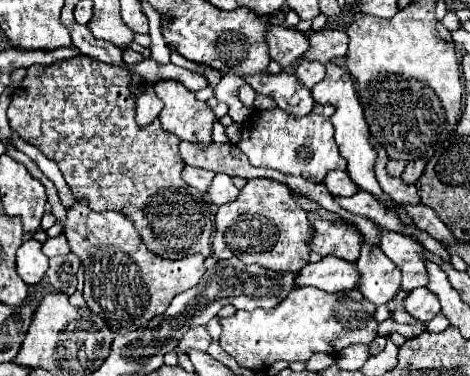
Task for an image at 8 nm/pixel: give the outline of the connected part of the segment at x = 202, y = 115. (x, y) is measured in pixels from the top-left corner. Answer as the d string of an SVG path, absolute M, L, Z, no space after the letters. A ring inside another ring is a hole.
M159 81L153 85L155 93L163 101L161 125L165 131L177 135L181 141L207 147L213 137L213 123L217 121L211 107L197 101L195 95L175 81Z

